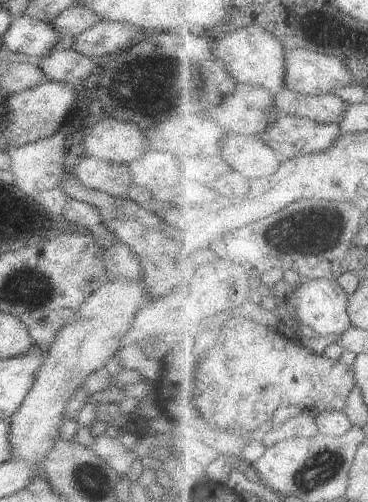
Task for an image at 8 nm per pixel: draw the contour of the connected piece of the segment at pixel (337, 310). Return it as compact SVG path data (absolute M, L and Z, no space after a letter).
M310 280L296 292L294 304L298 304L300 320L310 324L318 334L344 334L352 326L348 312L350 294L340 282Z

